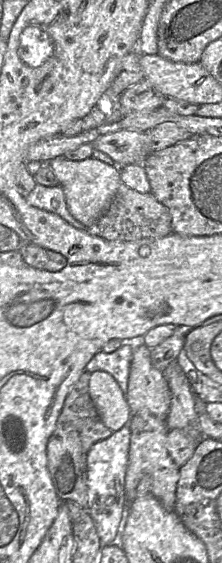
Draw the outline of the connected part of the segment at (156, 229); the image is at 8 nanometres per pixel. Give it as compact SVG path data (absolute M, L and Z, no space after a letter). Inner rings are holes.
M122 183L106 212L86 230L109 241L162 238L173 232L172 216L168 208L160 203L151 192L140 193Z

